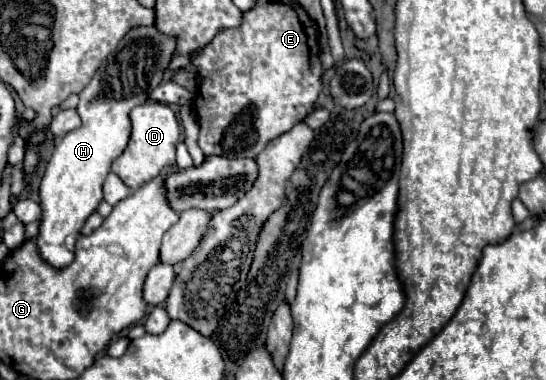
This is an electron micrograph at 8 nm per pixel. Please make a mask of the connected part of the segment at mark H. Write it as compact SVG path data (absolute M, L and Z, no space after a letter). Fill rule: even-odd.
M150 27L130 29L118 47L100 65L90 85L80 93L78 115L82 125L64 135L46 165L40 183L42 223L38 233L40 255L56 267L66 267L74 259L74 243L90 213L102 201L102 183L112 161L122 155L130 141L130 111L148 101L148 95L160 85L176 53L176 39Z

